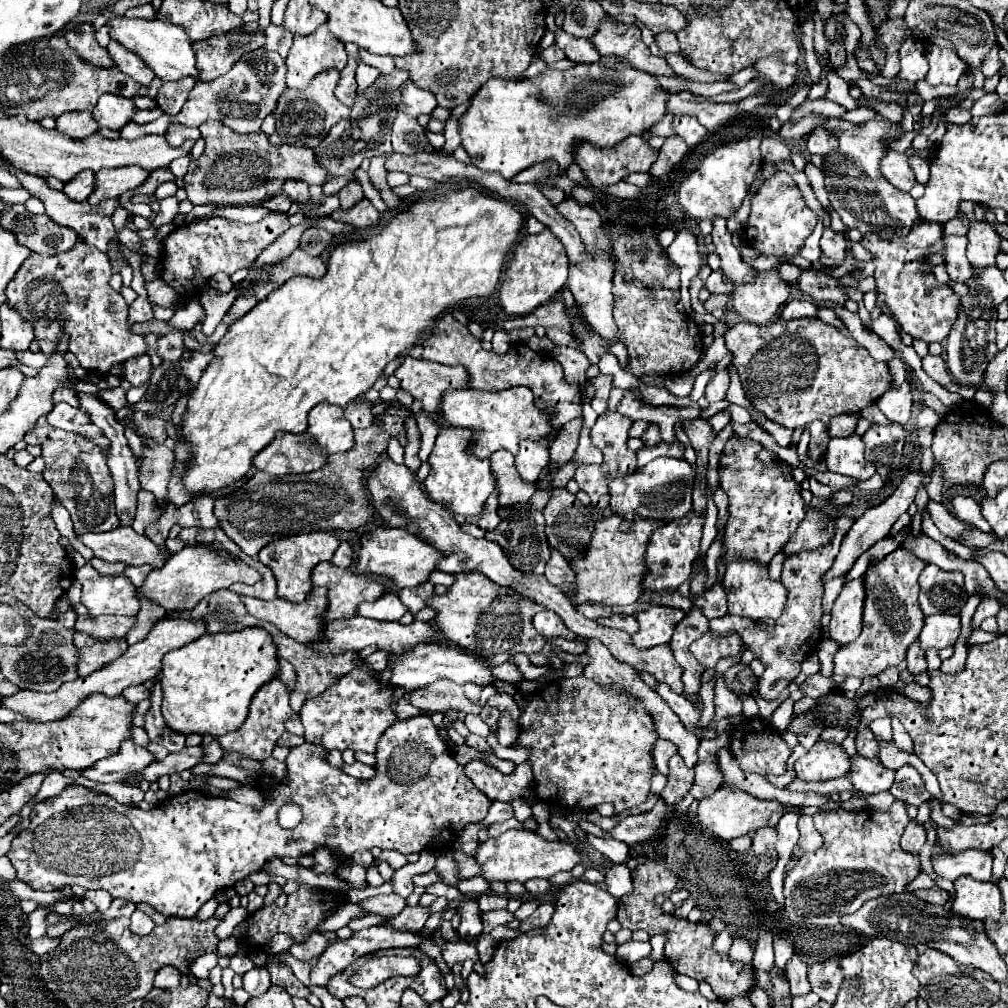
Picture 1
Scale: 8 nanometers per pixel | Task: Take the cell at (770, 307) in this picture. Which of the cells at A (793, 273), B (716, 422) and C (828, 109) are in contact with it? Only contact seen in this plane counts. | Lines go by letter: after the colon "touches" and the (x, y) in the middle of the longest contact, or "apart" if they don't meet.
A: touches (782, 277)
B: apart
C: apart

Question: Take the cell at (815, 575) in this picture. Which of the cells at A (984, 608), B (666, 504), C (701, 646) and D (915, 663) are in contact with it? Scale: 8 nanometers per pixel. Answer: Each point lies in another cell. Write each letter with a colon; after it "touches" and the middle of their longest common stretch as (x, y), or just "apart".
A: apart
B: apart
C: touches (727, 634)
D: apart

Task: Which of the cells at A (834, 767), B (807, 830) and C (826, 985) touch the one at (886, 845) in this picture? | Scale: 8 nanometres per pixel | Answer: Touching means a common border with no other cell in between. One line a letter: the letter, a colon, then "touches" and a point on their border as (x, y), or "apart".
A: apart
B: touches (819, 834)
C: touches (824, 960)

